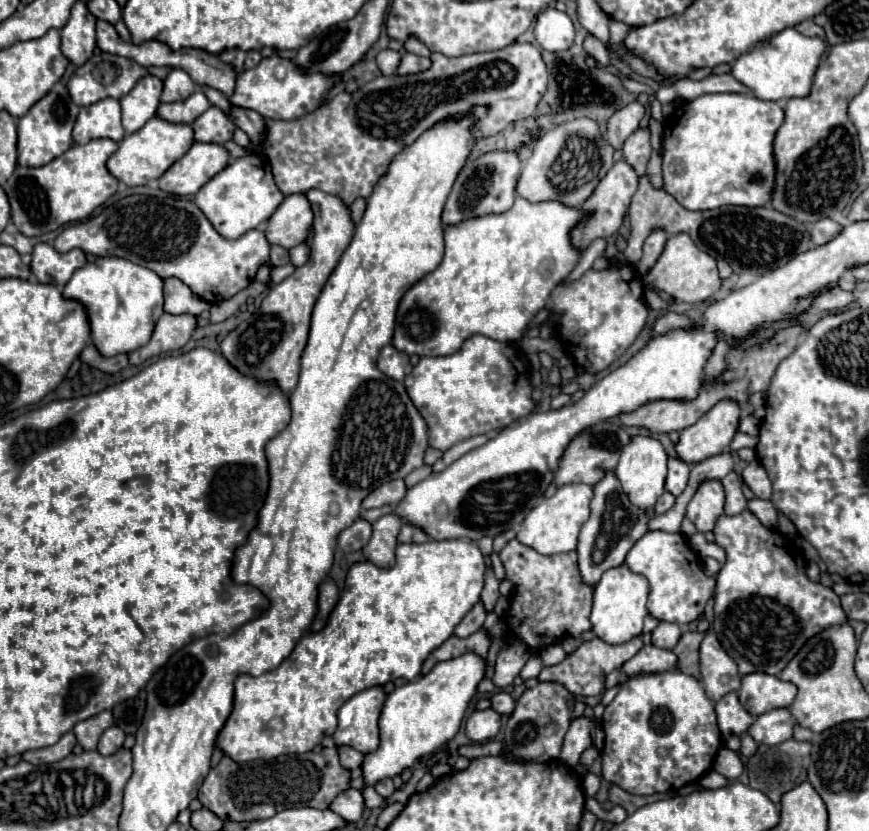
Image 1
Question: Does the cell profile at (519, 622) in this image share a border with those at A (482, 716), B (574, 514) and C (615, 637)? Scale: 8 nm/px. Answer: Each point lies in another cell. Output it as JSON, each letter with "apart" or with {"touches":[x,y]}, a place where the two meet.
{"A":"apart","B":{"touches":[542,553]},"C":{"touches":[591,608]}}

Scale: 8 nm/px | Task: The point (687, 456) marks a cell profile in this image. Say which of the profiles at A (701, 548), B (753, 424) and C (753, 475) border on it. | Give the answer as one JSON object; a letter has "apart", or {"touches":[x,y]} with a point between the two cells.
{"A":"apart","B":{"touches":[738,421]},"C":"apart"}

